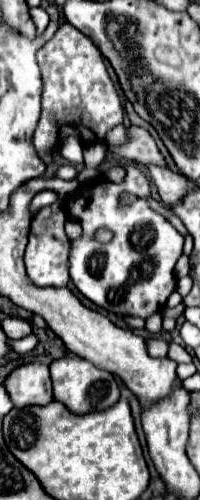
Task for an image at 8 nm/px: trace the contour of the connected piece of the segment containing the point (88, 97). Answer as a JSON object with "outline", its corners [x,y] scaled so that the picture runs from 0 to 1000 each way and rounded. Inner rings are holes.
{"outline":[[[310,48],[265,76],[190,100],[190,132],[220,160],[220,188],[170,292],[230,328],[260,324],[240,300],[310,292],[340,272],[380,272],[410,288],[520,284],[520,268],[580,248],[610,248],[620,216],[530,144],[520,116],[460,80],[360,48]]]}

